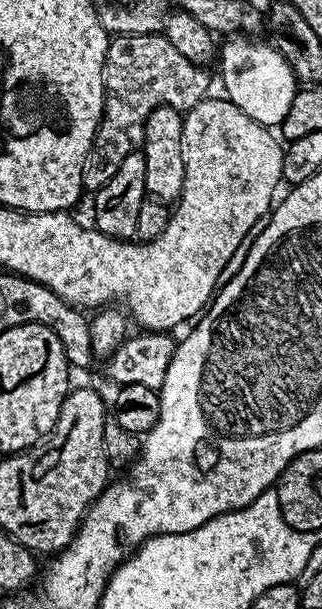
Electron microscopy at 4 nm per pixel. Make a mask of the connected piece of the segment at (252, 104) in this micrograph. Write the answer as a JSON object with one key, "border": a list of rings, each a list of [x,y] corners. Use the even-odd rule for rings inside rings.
{"border":[[[239,34],[227,45],[222,45],[217,58],[217,68],[223,71],[223,88],[226,99],[237,110],[249,114],[253,122],[264,126],[282,125],[297,91],[297,81],[289,62],[276,50],[274,43],[258,44],[258,39]]]}

